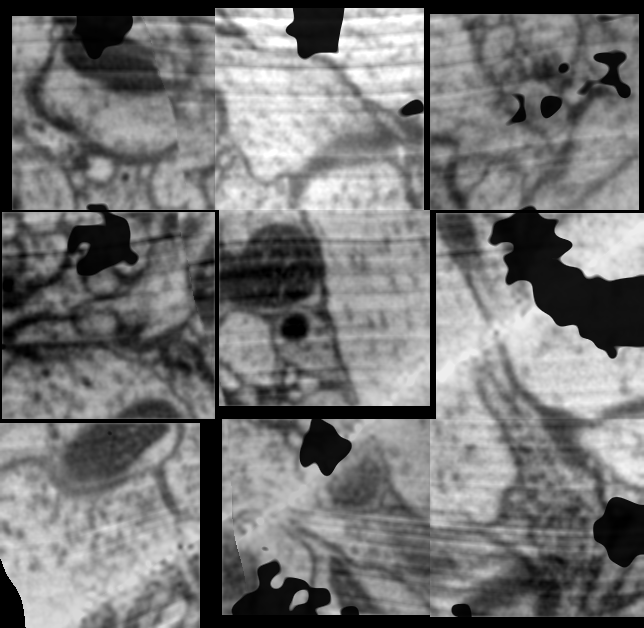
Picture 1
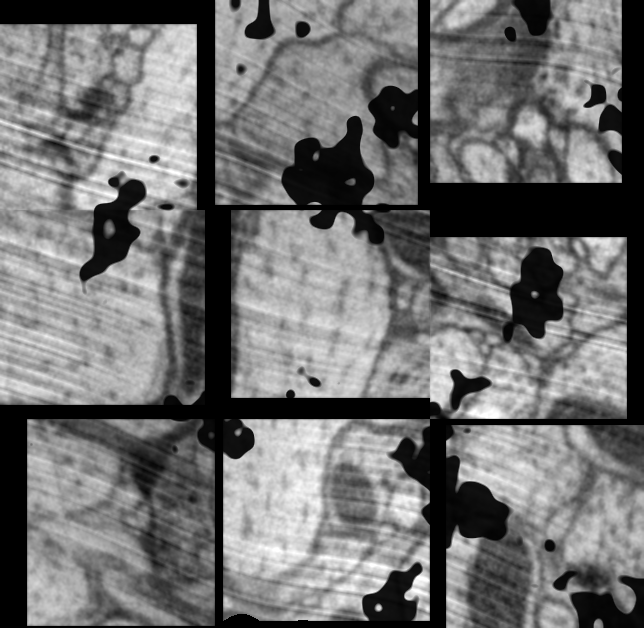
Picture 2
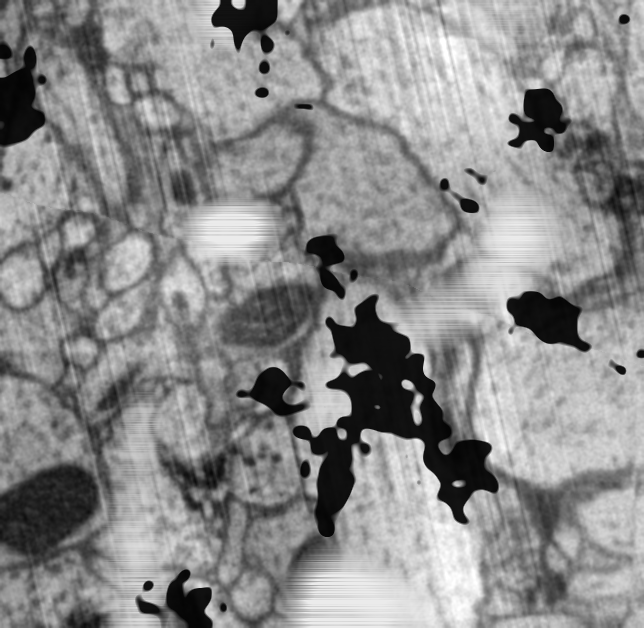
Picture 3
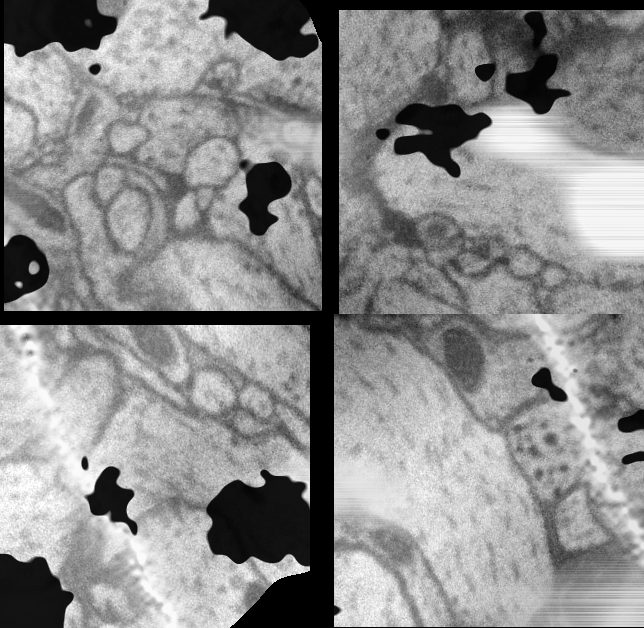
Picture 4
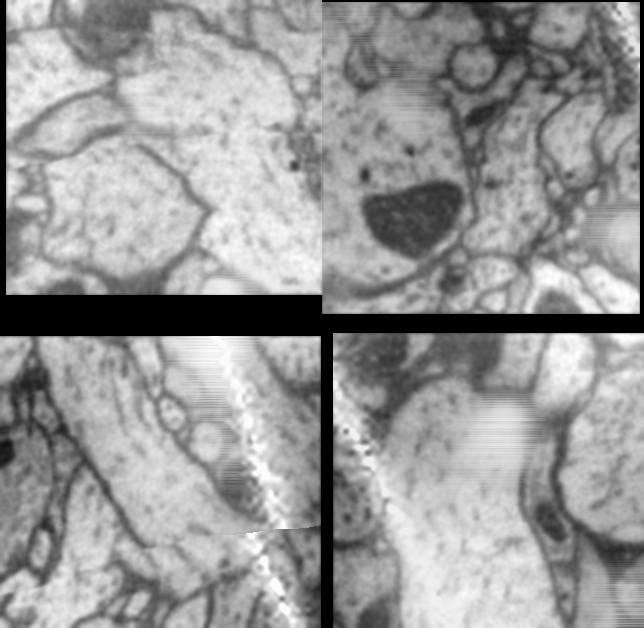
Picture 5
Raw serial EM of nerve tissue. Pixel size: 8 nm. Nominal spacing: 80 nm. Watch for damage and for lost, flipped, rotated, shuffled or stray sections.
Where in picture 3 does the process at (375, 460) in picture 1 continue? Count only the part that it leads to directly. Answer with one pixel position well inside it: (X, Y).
(294, 548)

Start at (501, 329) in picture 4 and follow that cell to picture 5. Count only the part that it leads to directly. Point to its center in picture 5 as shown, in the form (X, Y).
(625, 305)

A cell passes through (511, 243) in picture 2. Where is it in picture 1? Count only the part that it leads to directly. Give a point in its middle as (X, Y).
(176, 176)

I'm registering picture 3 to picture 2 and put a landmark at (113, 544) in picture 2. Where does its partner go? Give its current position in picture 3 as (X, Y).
(589, 590)

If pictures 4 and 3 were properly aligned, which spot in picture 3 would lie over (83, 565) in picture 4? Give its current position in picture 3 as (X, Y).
(353, 4)

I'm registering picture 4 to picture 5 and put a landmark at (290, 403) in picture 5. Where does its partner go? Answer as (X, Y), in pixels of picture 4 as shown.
(173, 471)

